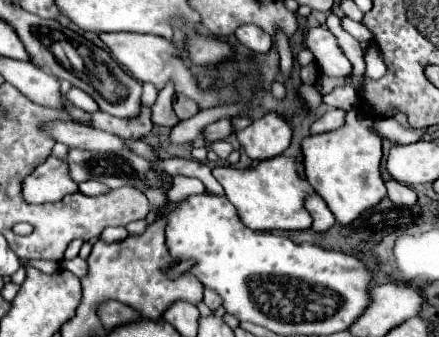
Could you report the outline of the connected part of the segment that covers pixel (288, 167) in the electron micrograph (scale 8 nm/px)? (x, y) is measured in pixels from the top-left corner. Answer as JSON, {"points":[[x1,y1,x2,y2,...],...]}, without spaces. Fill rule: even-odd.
{"points":[[272,157,260,161,254,169,242,171,232,167,212,169,218,183,224,187,228,201,236,207,240,221,254,231,290,231,290,229,310,229,312,217,304,207,304,199,314,195,312,185,298,175,296,161,292,157]]}

